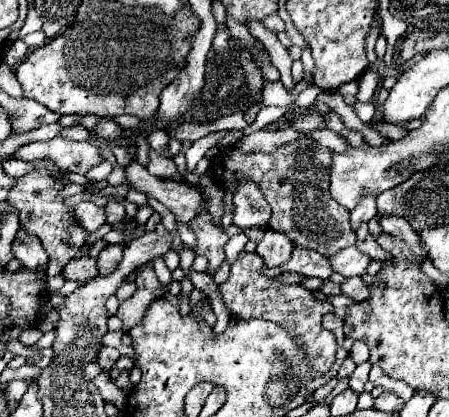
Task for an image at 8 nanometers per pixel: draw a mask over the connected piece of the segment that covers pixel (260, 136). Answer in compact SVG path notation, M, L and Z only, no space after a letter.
M285 127L285 129L279 129L279 131L257 131L257 133L245 135L241 139L241 143L237 143L237 147L241 151L269 153L269 151L275 151L279 145L289 143L289 141L299 139L299 137L303 137L303 133L299 133L299 131L291 129L291 127Z

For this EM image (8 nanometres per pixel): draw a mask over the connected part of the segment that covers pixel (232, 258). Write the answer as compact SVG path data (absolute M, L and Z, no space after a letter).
M233 235L225 245L226 261L229 265L233 265L237 259L239 259L239 253L243 251L245 243L249 239L245 235Z

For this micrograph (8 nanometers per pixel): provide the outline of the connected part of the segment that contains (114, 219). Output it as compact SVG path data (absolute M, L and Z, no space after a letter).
M107 203L105 207L105 221L109 223L109 225L117 225L117 223L121 223L123 221L123 215L125 215L125 207L121 205L121 203Z

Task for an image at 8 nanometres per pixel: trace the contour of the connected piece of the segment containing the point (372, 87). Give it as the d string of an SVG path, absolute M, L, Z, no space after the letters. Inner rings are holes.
M367 69L359 81L359 93L357 99L359 101L371 101L375 91L379 87L379 71L377 69Z

